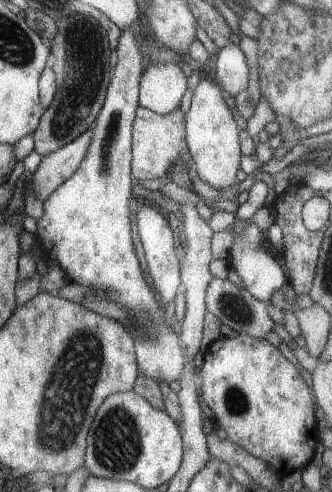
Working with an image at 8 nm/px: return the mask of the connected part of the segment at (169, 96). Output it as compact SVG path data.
M148 64L140 81L140 106L159 114L169 114L180 105L187 90L187 76L181 64Z

